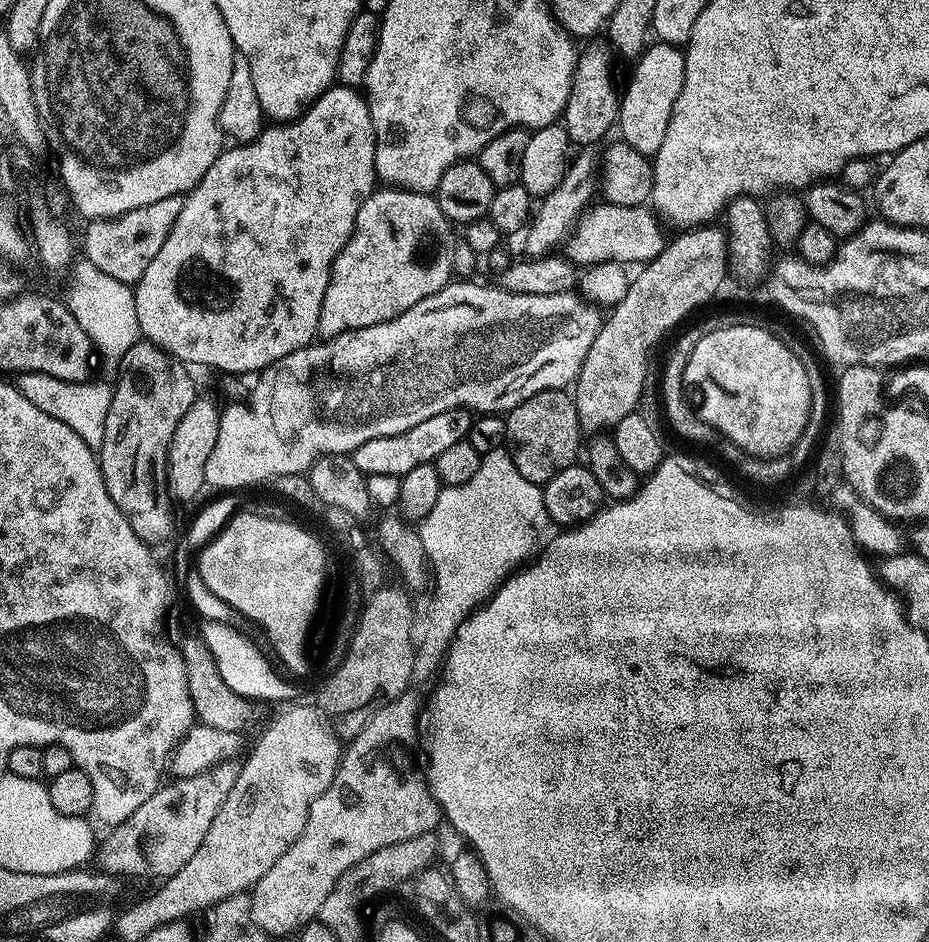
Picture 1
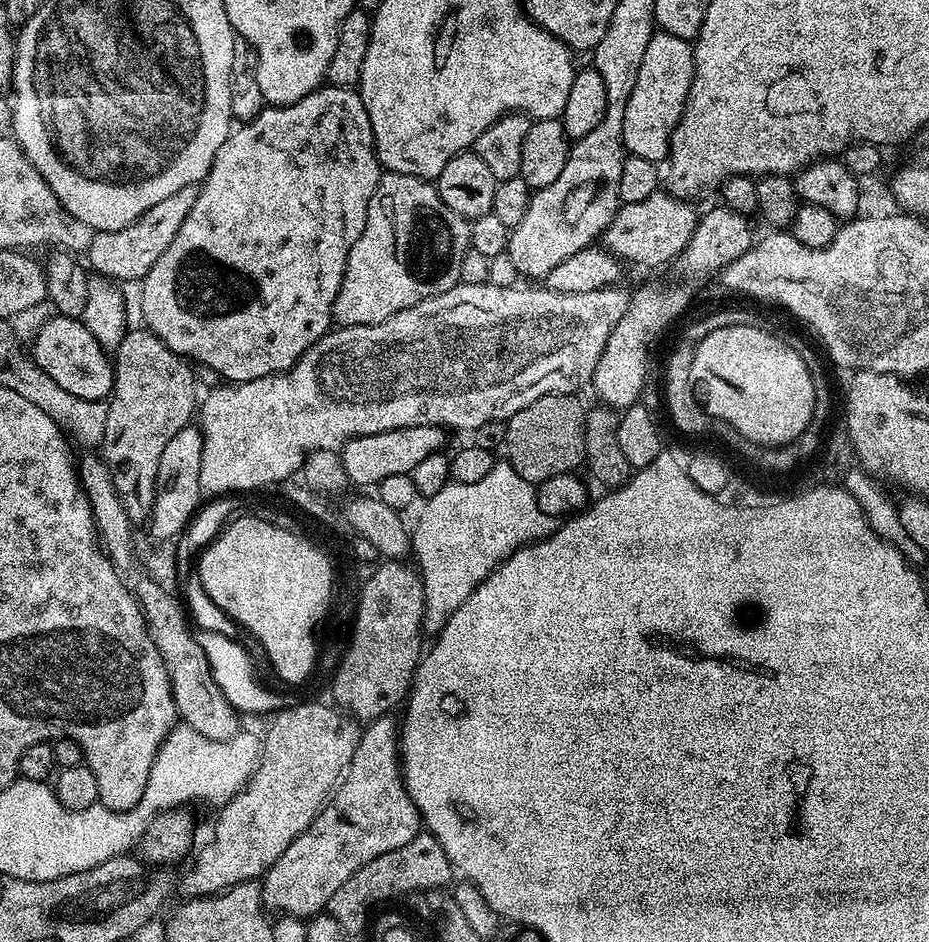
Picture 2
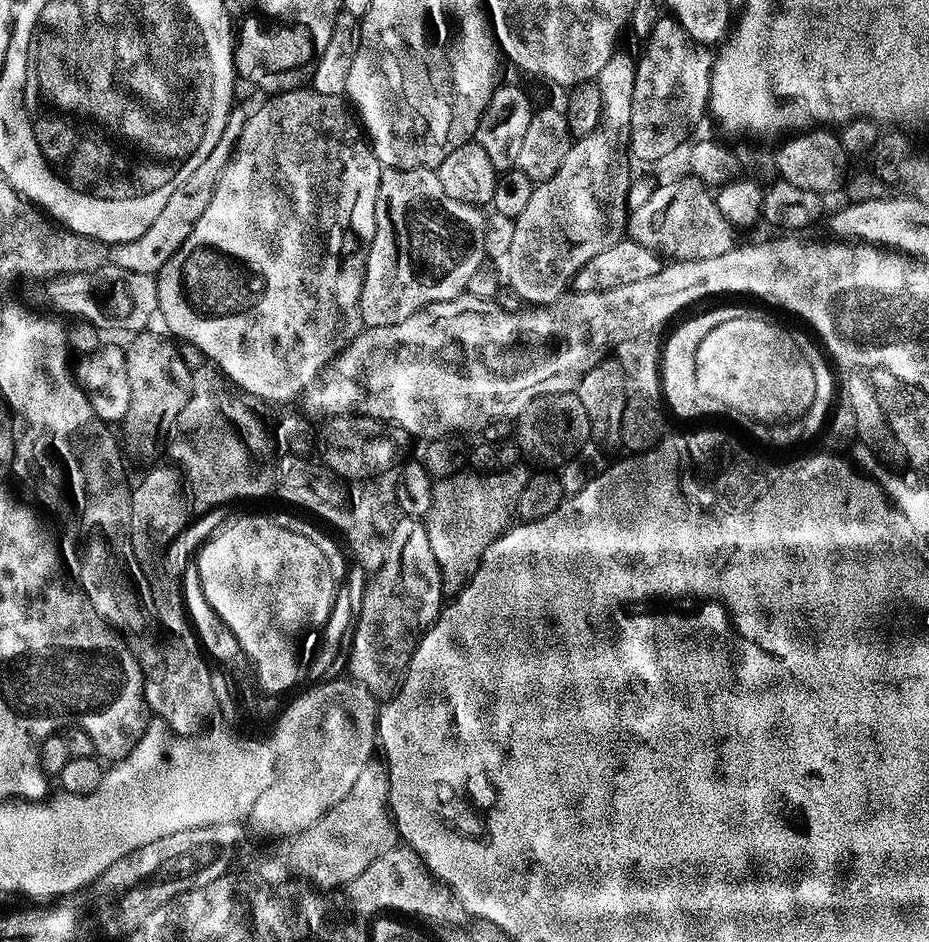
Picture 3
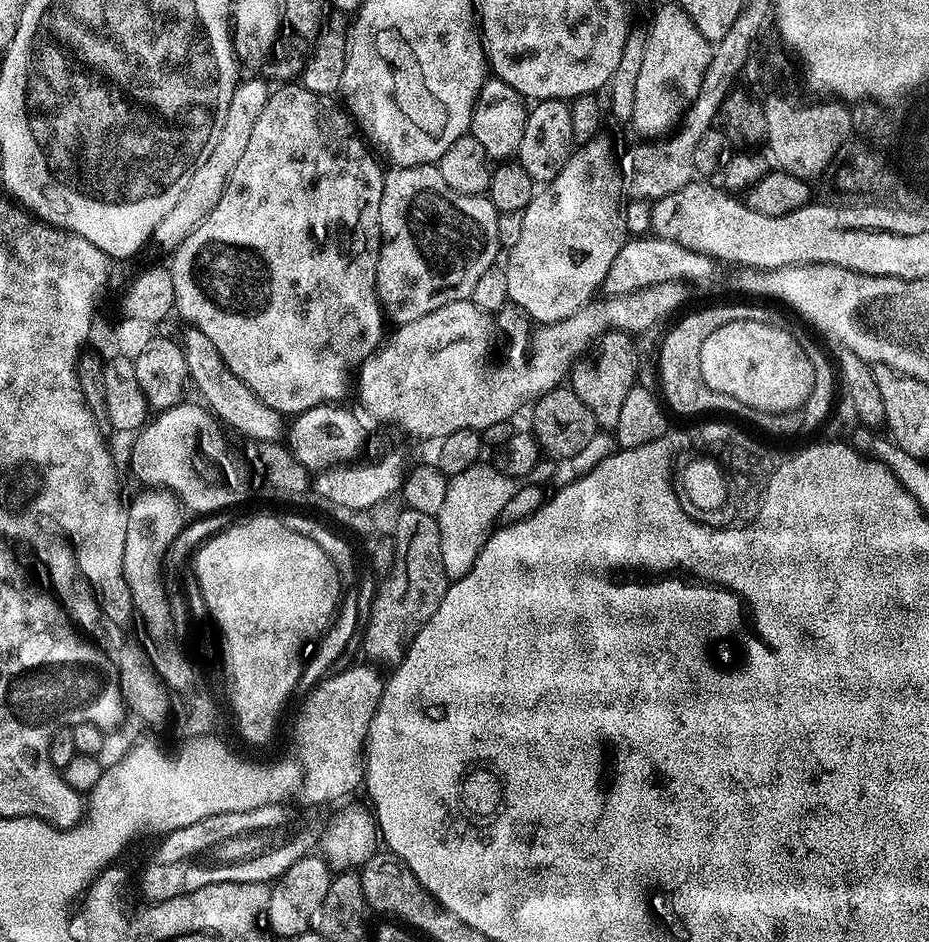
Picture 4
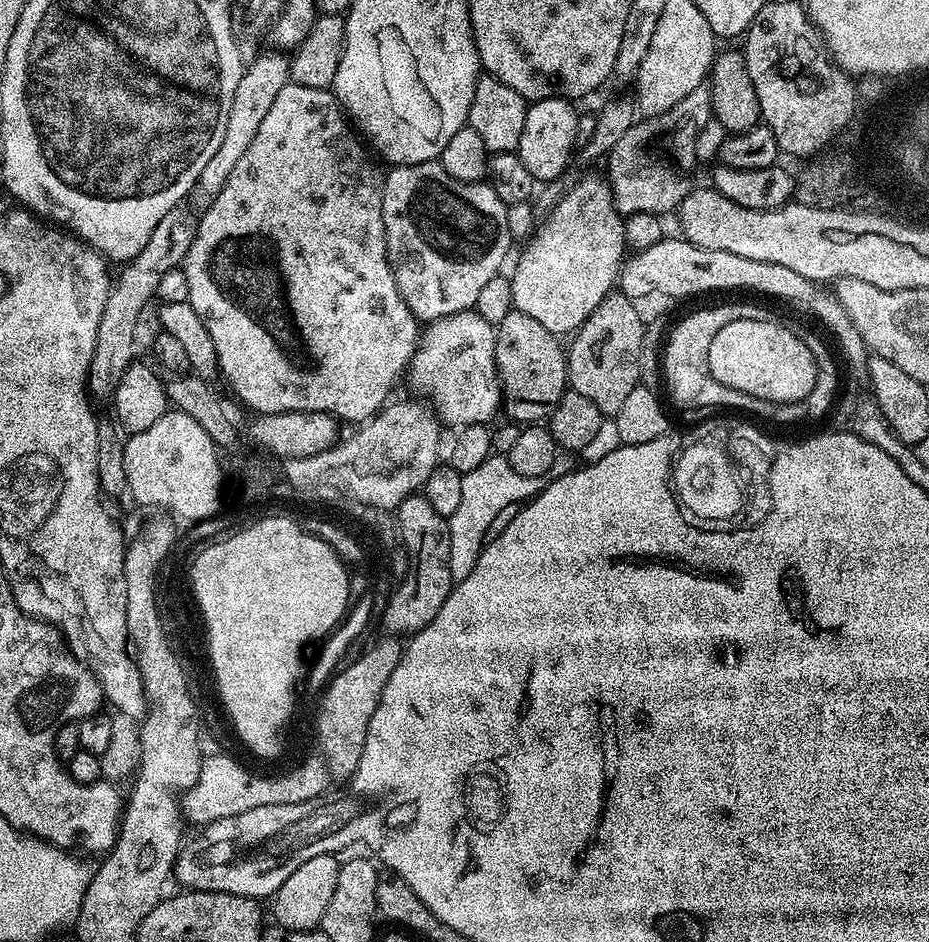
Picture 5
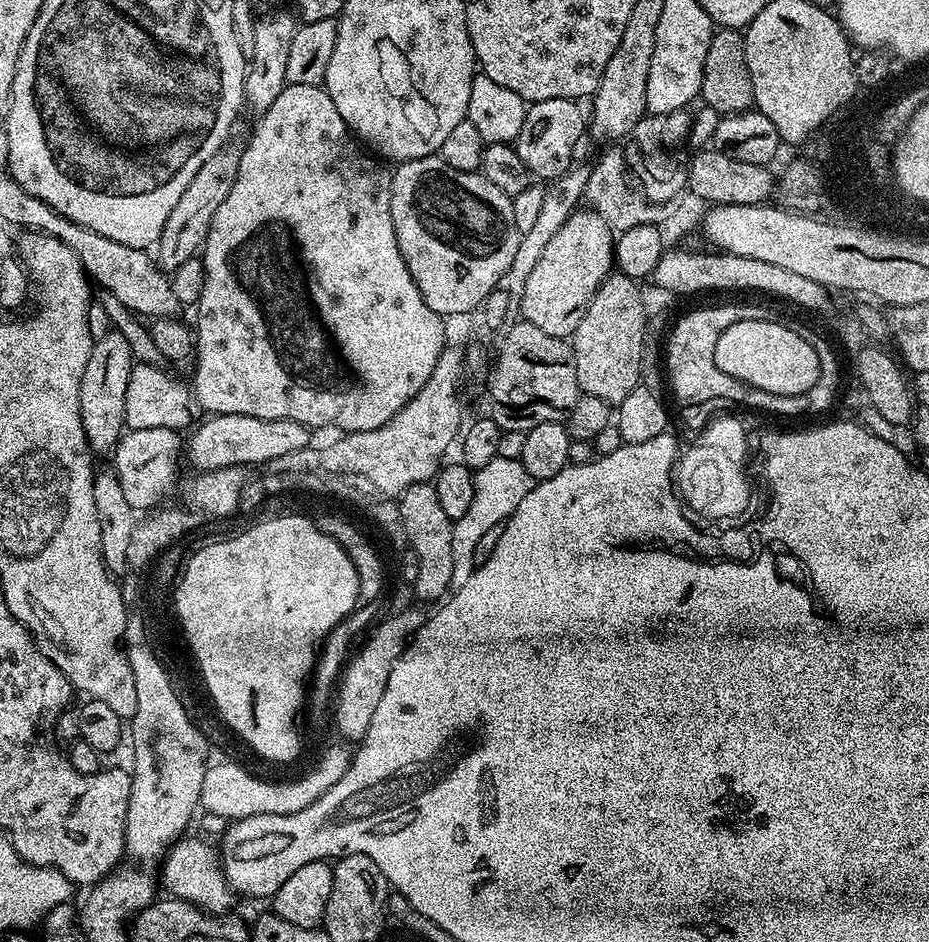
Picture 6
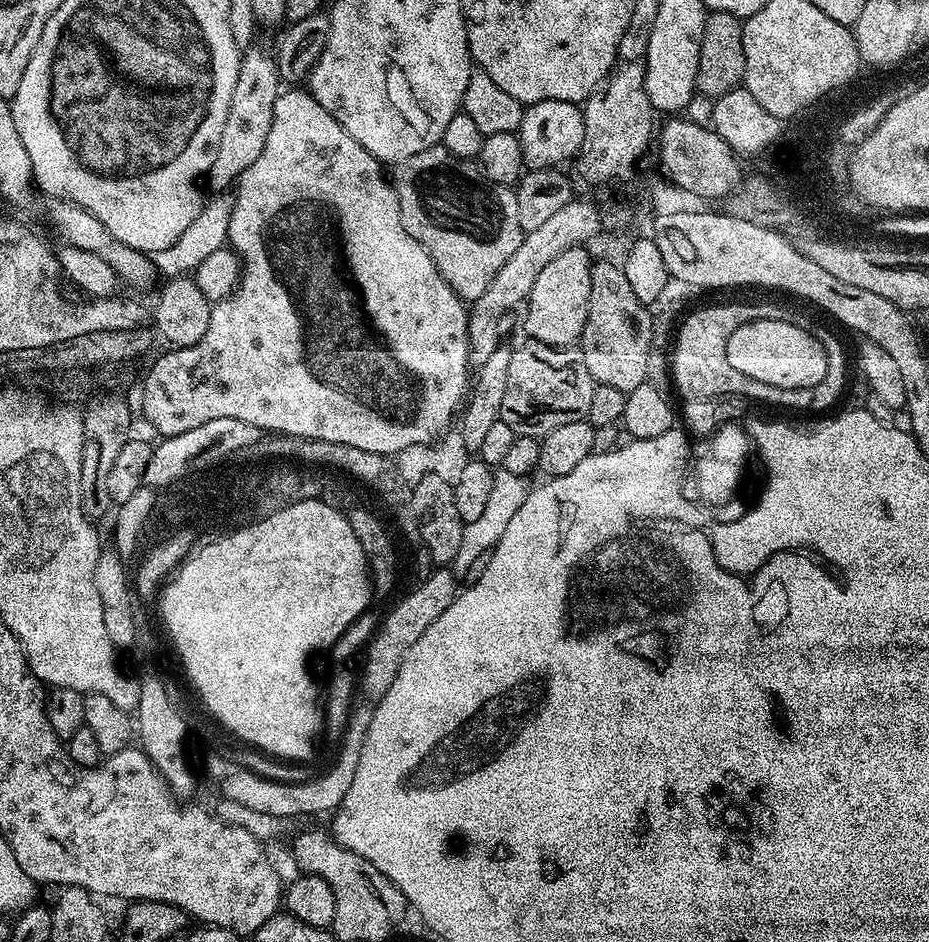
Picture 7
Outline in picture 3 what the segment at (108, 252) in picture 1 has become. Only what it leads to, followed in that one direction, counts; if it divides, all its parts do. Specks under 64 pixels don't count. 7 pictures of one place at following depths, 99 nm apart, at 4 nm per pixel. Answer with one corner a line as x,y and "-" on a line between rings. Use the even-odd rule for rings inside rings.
233,107
232,113
228,115
226,130
222,130
222,138
218,138
218,146
210,150
210,158
201,162
194,169
194,174
190,174
190,178
186,178
186,182
182,182
182,186
178,186
178,190
170,194
170,199
166,201
166,210
162,210
162,214
158,214
158,218
150,222
150,230
146,230
146,234
141,234
130,242
111,245
111,263
122,266
122,270
134,270
138,274
155,276
162,270
162,266
166,266
166,262
170,262
170,258
182,246
182,242
190,238
194,222
198,222
198,218
202,218
203,212
206,211
206,206
210,206
210,198
214,198
214,186
232,157
232,149
235,148
249,115
249,109

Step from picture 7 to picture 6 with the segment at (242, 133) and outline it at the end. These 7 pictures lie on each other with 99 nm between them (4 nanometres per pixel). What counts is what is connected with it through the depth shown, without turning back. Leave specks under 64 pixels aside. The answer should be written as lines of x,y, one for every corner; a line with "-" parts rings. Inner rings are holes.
232,142
225,143
202,164
202,170
190,178
190,186
186,186
186,194
178,200
178,206
170,212
170,218
162,226
162,234
154,245
154,259
165,273
175,272
182,262
193,259
203,249
204,239
208,236
210,222
214,222
214,214
218,214
218,206
226,202
226,194
230,194
230,186
234,178
238,178
241,149
235,148

